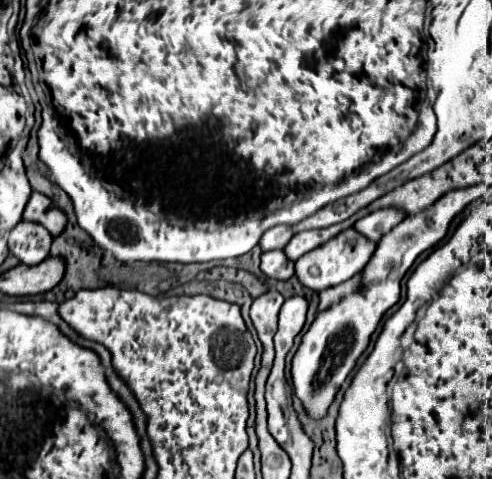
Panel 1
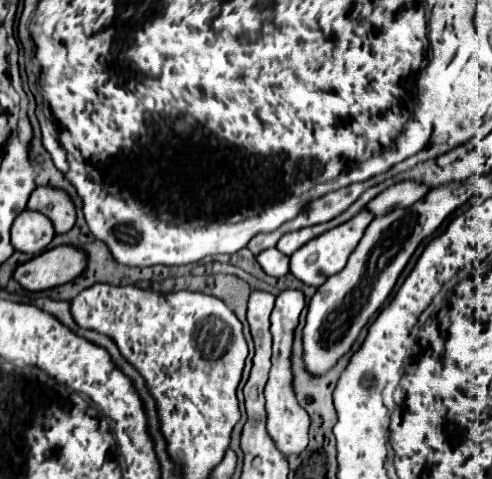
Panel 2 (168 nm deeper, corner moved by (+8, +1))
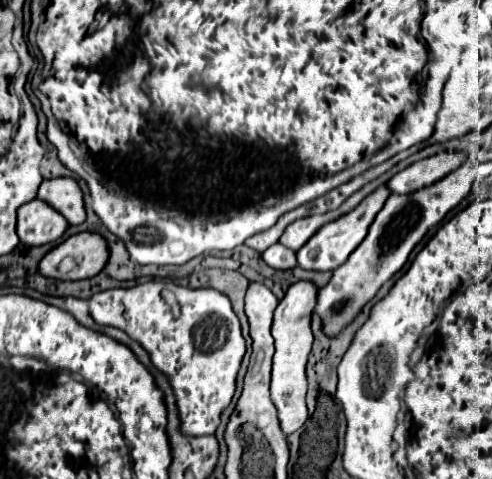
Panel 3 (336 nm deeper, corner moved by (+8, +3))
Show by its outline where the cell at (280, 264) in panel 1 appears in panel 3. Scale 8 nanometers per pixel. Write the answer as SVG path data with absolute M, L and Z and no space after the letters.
M274 243L262 253L264 261L274 269L294 269L296 267L296 253L282 243Z

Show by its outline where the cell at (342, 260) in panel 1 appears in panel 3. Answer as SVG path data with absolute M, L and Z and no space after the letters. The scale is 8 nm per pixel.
M380 185L374 193L370 193L358 207L354 207L350 213L338 217L336 221L326 223L320 231L316 231L316 235L312 235L312 239L298 251L298 265L302 269L312 269L312 271L334 271L338 269L348 255L362 243L362 239L366 237L366 231L370 227L370 223L374 221L376 213L382 209L382 205L386 203L390 195L388 185Z

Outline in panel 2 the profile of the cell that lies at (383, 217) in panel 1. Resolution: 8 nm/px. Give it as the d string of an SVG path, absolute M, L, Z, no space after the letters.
M396 183L392 187L388 187L384 193L380 193L378 197L374 197L366 205L366 209L374 217L382 217L382 215L390 213L392 209L404 209L408 205L414 205L426 193L428 191L426 189L420 189L420 185L416 185L416 183Z

